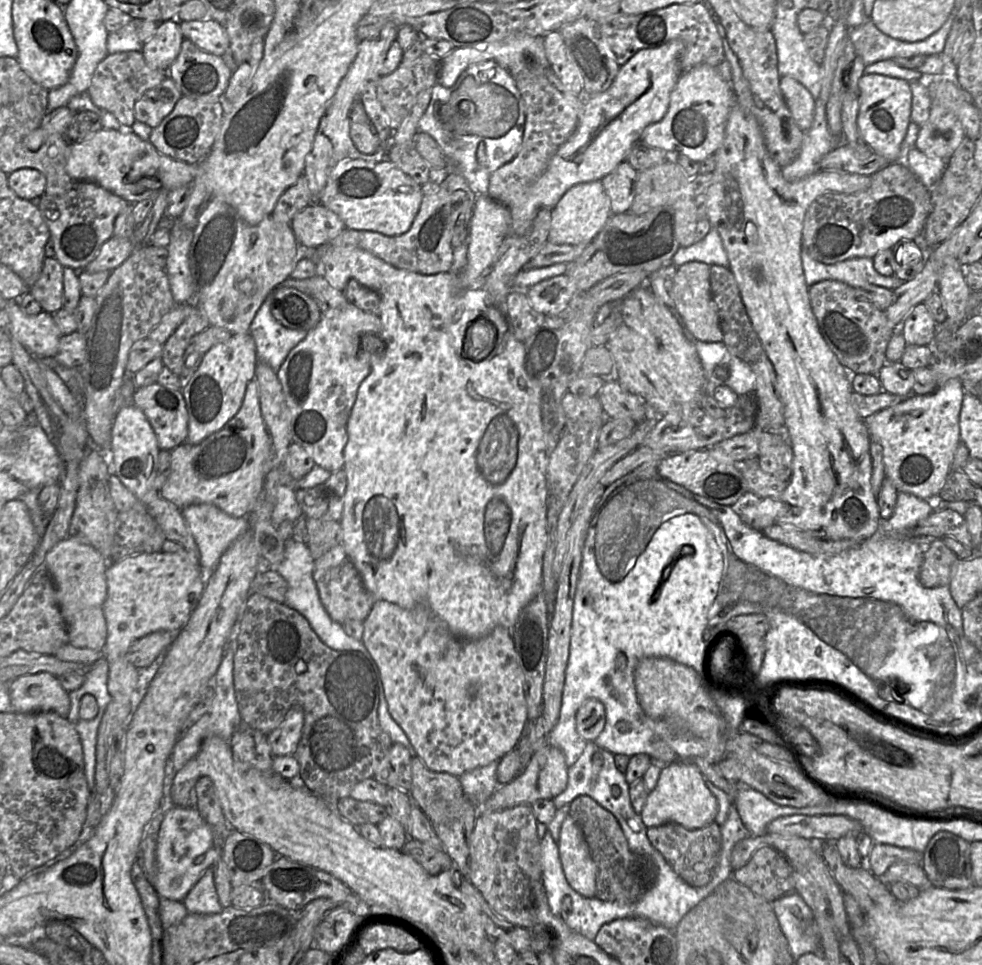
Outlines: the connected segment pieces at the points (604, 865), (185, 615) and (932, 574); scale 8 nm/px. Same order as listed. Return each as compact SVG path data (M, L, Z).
M587 795L578 796L569 804L568 815L580 827L597 867L595 898L602 901L633 903L655 883L657 866L646 855L630 850L615 816Z
M182 548L181 550L176 552L160 551L160 552L141 553L141 554L126 556L116 561L115 563L108 565L105 570L105 575L106 575L106 582L107 582L107 595L104 601L103 610L104 610L104 616L107 624L107 638L106 638L106 643L103 649L103 656L105 656L109 665L107 686L108 686L108 691L113 700L127 700L129 697L133 695L136 688L138 687L138 669L136 669L136 666L133 665L127 659L127 652L129 647L135 640L154 631L167 630L171 632L177 632L187 622L193 609L198 603L206 583L205 577L208 575L203 574L199 560L194 556L193 553L189 552L185 548Z
M937 538L926 546L923 562L920 568L919 578L923 586L948 587L951 577L951 568L958 559L955 553L949 549L942 538Z

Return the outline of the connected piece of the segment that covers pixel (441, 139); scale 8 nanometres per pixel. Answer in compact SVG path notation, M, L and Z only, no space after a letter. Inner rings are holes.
M486 60L483 62L479 62L468 67L457 79L456 83L452 87L445 87L441 83L437 82L431 88L431 100L430 103L421 117L418 124L418 131L427 133L431 136L439 145L445 157L451 160L456 166L461 175L466 179L468 186L475 193L476 196L487 195L488 186L489 186L489 178L491 174L502 167L503 165L510 162L519 152L524 132L524 125L526 120L525 113L525 103L522 99L521 93L517 87L516 80L512 77L512 75L496 61Z

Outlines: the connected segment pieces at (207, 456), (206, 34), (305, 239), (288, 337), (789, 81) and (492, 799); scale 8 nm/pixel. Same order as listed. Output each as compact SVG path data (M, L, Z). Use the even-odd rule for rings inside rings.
M257 382L248 383L241 408L222 429L199 444L185 442L170 453L169 476L158 491L163 499L179 509L207 503L234 517L247 516L263 490L266 475L274 469L274 449L261 413Z
M212 18L179 21L184 39L188 39L202 50L223 56L229 46L229 37L224 25Z
M317 202L297 213L290 227L304 249L323 247L346 229L337 214Z
M270 293L256 313L250 333L256 344L258 362L267 363L277 371L290 351L307 335L305 330L284 327L271 313L273 295Z
M789 76L780 77L780 88L793 119L803 132L807 131L814 119L816 99L805 86Z
M547 744L532 755L528 764L520 772L520 760L516 750L513 749L499 760L496 778L500 786L482 804L477 804L480 807L480 815L521 804L531 805L537 800L553 800L566 788L567 770L563 752Z

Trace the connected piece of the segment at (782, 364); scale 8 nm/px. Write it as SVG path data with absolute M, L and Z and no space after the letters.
M736 104L715 157L713 180L705 193L707 219L721 236L729 269L734 274L747 314L775 369L777 390L784 407L785 429L793 450L792 475L780 496L759 498L747 492L732 506L737 508L748 526L758 531L774 524L785 524L803 531L823 531L832 539L865 541L876 532L881 521L871 485L870 435L851 401L847 369L827 344L813 313L801 251L804 219L810 204L828 191L845 194L865 191L871 185L871 176L824 169L799 180L786 180L782 168L767 150L757 119Z

